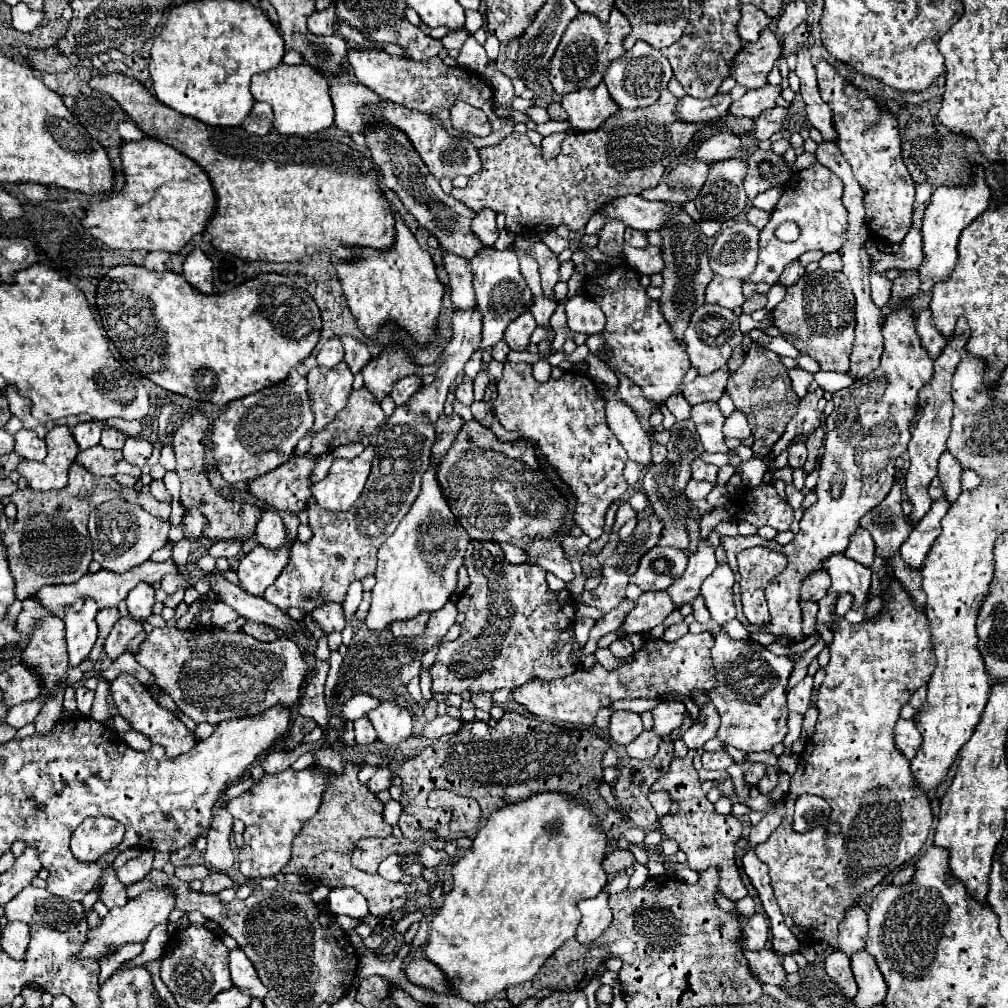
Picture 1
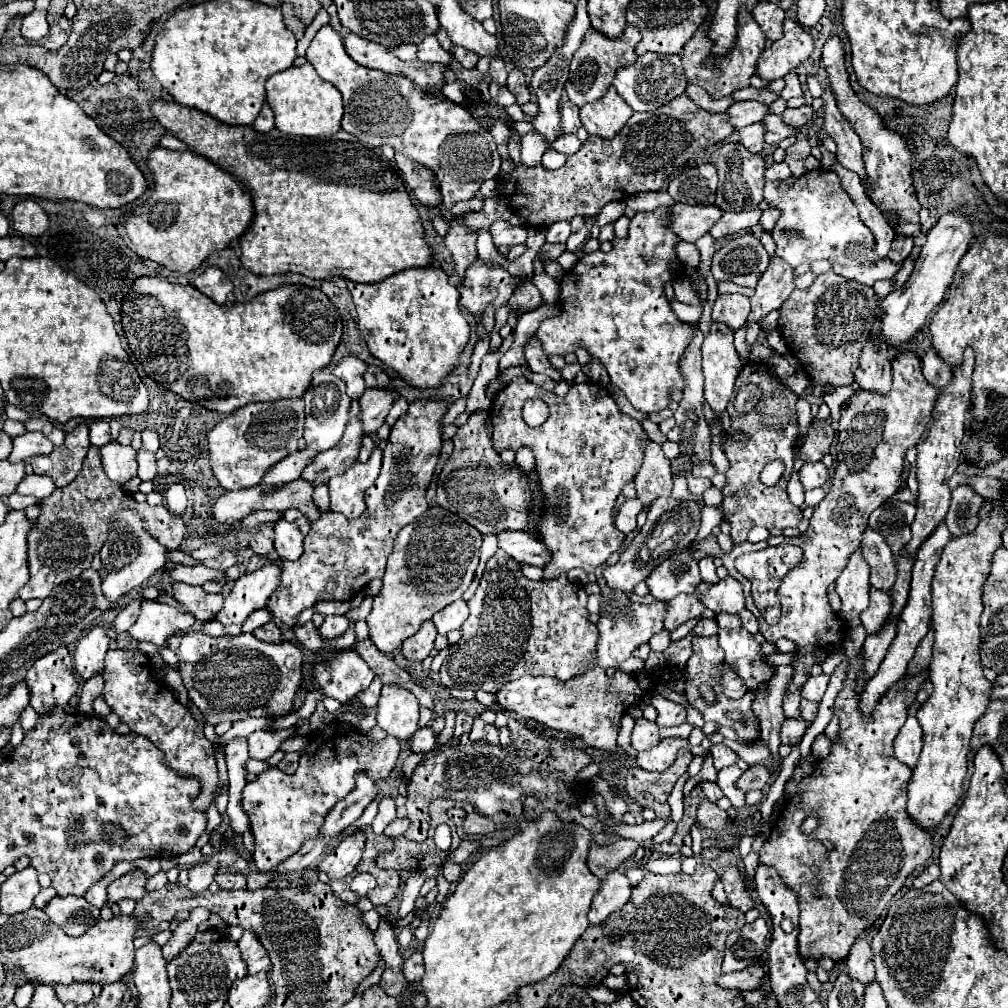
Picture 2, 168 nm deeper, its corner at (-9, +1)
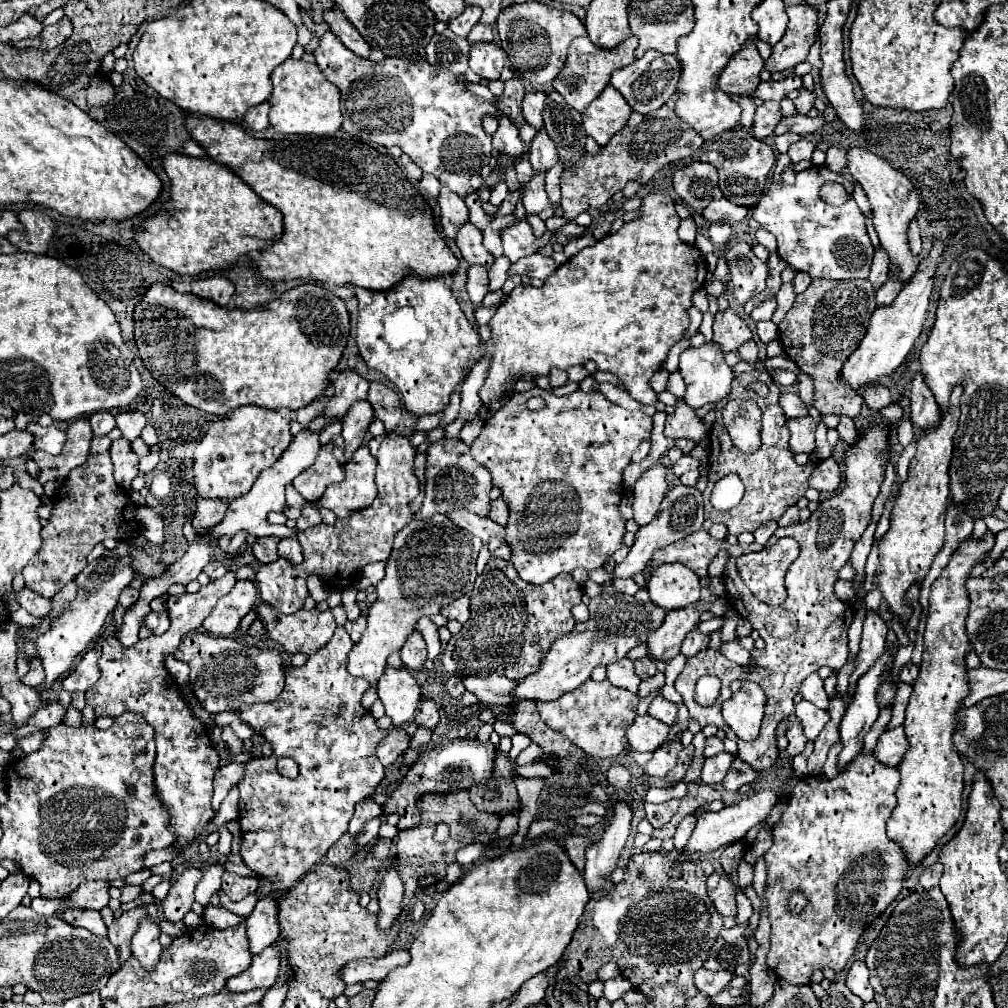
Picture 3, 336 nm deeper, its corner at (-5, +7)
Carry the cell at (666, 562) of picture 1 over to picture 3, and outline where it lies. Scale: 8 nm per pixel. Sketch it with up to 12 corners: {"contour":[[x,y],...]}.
{"contour":[[664,563],[646,579],[650,599],[666,611],[700,599],[698,575]]}

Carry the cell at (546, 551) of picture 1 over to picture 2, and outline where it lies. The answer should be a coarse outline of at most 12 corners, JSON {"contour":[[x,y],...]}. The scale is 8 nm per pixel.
{"contour":[[504,529],[498,547],[520,563],[544,567],[550,553],[526,531]]}

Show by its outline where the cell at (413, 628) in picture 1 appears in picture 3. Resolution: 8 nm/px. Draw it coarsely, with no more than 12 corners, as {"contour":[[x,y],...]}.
{"contour":[[414,633],[400,649],[406,667],[420,669],[426,661],[422,633]]}

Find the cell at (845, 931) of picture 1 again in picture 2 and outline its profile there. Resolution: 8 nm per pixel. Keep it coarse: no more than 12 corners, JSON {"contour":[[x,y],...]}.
{"contour":[[856,939],[846,959],[848,975],[862,985],[874,981],[872,949]]}

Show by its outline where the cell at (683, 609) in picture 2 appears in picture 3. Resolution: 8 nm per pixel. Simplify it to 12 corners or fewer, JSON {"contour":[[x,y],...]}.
{"contour":[[727,599],[668,611],[648,637],[652,657],[672,659],[702,611],[722,616]]}

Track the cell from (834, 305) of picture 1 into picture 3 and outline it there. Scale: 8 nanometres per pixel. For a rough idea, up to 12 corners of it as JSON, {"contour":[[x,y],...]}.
{"contour":[[812,279],[778,325],[820,415],[856,417],[840,373],[874,309],[868,279]]}

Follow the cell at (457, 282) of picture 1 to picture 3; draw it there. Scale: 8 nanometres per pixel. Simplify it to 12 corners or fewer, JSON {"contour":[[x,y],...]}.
{"contour":[[442,187],[438,195],[442,233],[456,239],[468,223],[464,199]]}

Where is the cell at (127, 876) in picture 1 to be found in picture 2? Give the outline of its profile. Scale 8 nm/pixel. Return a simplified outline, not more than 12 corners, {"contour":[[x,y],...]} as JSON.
{"contour":[[132,871],[112,881],[108,905],[144,897],[146,873]]}

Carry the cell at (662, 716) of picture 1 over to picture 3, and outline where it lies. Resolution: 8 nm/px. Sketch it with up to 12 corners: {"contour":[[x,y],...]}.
{"contour":[[656,695],[648,715],[666,725],[674,723],[678,707]]}

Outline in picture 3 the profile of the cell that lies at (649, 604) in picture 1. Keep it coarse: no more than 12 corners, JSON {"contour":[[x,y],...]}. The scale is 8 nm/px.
{"contour":[[616,593],[556,639],[518,699],[552,701],[648,639],[666,611]]}

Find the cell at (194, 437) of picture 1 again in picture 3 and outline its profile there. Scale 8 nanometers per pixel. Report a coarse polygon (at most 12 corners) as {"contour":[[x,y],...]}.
{"contour":[[260,537],[252,553],[260,563],[278,559],[278,537]]}

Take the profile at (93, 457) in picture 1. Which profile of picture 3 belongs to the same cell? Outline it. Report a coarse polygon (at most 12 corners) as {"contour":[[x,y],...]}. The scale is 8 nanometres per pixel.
{"contour":[[116,439],[110,447],[114,479],[130,489],[138,475],[138,455],[130,441]]}

